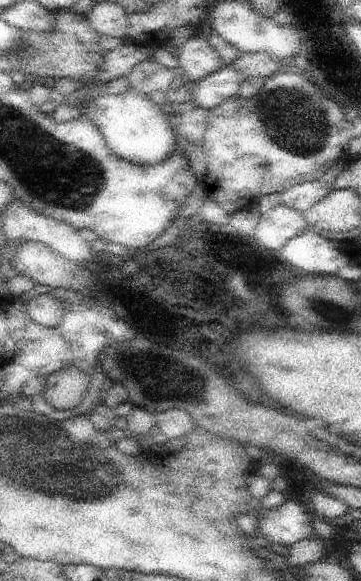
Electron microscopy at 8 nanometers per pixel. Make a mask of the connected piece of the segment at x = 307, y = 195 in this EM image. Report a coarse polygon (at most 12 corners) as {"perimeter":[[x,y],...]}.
{"perimeter":[[334,175],[280,193],[280,205],[304,213],[332,191]]}

